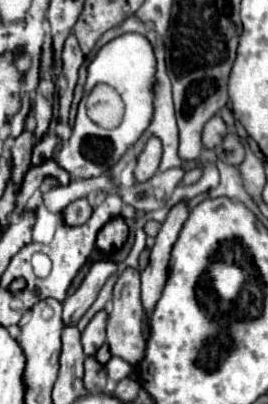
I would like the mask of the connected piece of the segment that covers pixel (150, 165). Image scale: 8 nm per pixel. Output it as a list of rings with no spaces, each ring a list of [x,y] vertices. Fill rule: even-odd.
[[[149,138],[135,166],[135,182],[147,182],[159,168],[161,162],[161,142],[159,138]]]

